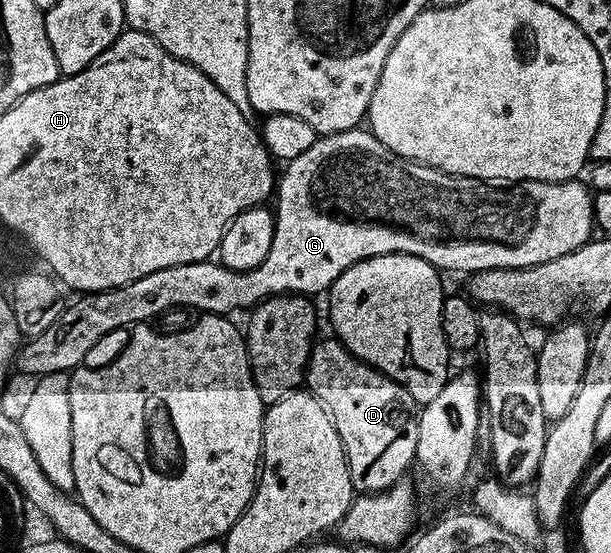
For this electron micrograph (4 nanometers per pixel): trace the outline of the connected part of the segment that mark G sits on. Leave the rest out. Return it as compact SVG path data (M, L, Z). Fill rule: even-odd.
M355 129L352 131L338 131L335 135L324 135L315 138L312 149L304 149L300 157L290 159L285 164L286 172L281 172L280 178L276 183L276 199L278 195L278 207L276 206L276 218L274 220L274 236L272 237L272 249L268 249L268 257L261 265L251 271L233 271L232 268L223 265L218 261L203 261L200 263L185 263L180 266L172 266L168 269L157 270L156 273L146 274L126 286L115 288L113 291L88 293L81 296L80 301L72 307L67 306L58 318L54 327L45 330L40 335L29 338L20 348L16 355L16 367L33 377L43 375L55 375L71 372L79 368L82 364L83 357L96 343L98 338L108 334L116 327L132 327L150 321L150 318L164 312L172 307L189 307L192 305L198 310L198 313L209 313L211 315L229 316L230 311L237 307L253 308L264 299L271 297L282 297L287 293L293 293L298 297L315 297L325 292L352 265L356 265L365 259L371 259L377 255L415 255L424 261L428 261L433 267L446 271L470 271L477 273L480 271L496 271L499 269L513 269L515 267L535 267L544 261L552 261L556 257L564 257L564 253L572 253L578 247L583 247L585 243L590 242L592 232L595 230L594 222L594 200L592 191L585 182L578 179L569 179L563 183L545 183L535 179L519 179L517 181L491 181L489 179L470 179L466 175L448 175L444 171L438 171L434 167L428 167L425 163L415 163L413 161L390 161L394 163L385 163L382 159L373 159L370 155L361 155L358 151L379 151L383 150L381 141L376 136L371 135L369 130Z

